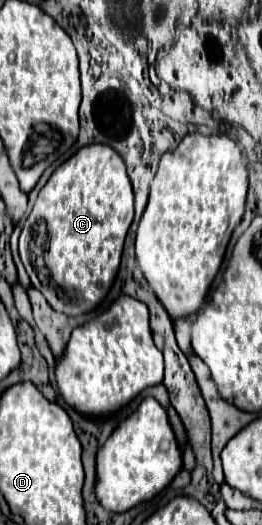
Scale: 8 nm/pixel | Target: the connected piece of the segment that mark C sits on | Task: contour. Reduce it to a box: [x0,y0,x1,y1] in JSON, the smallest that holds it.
[25,145,133,317]

